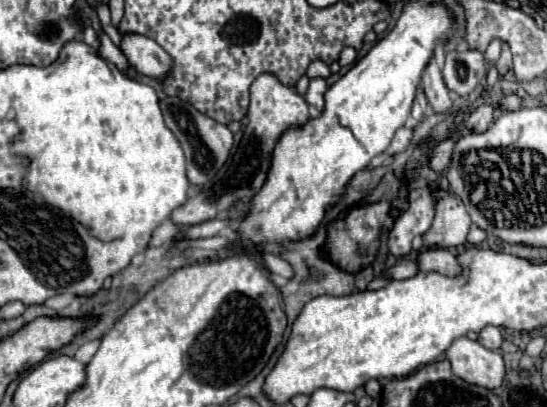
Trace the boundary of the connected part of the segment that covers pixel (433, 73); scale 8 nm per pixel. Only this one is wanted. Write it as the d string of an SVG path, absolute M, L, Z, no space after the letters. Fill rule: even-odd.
M432 58L422 74L422 86L424 86L424 92L426 92L426 98L428 102L432 104L434 112L446 112L450 110L452 106L452 100L448 96L448 88L444 84L444 78L440 74L440 68L436 64L436 60Z

